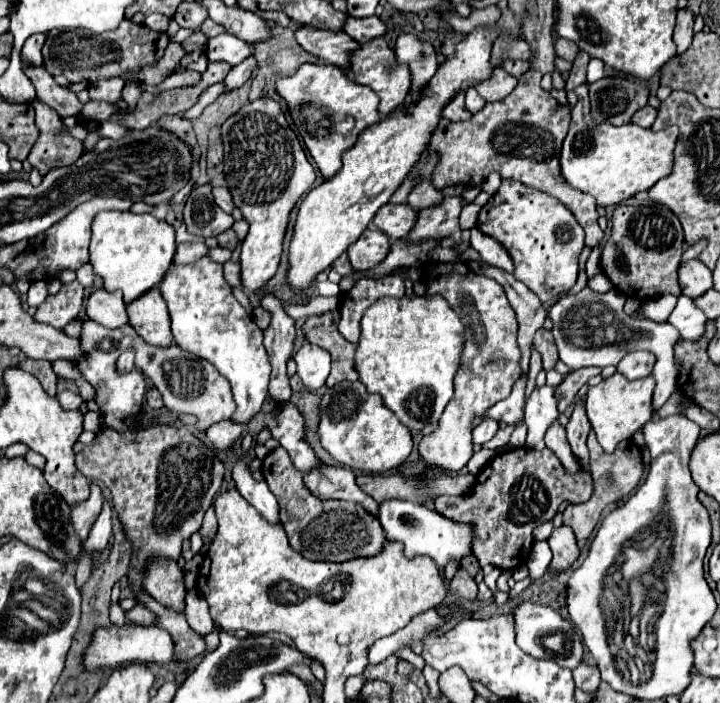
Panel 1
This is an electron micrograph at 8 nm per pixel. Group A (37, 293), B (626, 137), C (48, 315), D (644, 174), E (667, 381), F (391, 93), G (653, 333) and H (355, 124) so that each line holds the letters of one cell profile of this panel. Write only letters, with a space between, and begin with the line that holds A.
A
B D
C
E G
F
H

